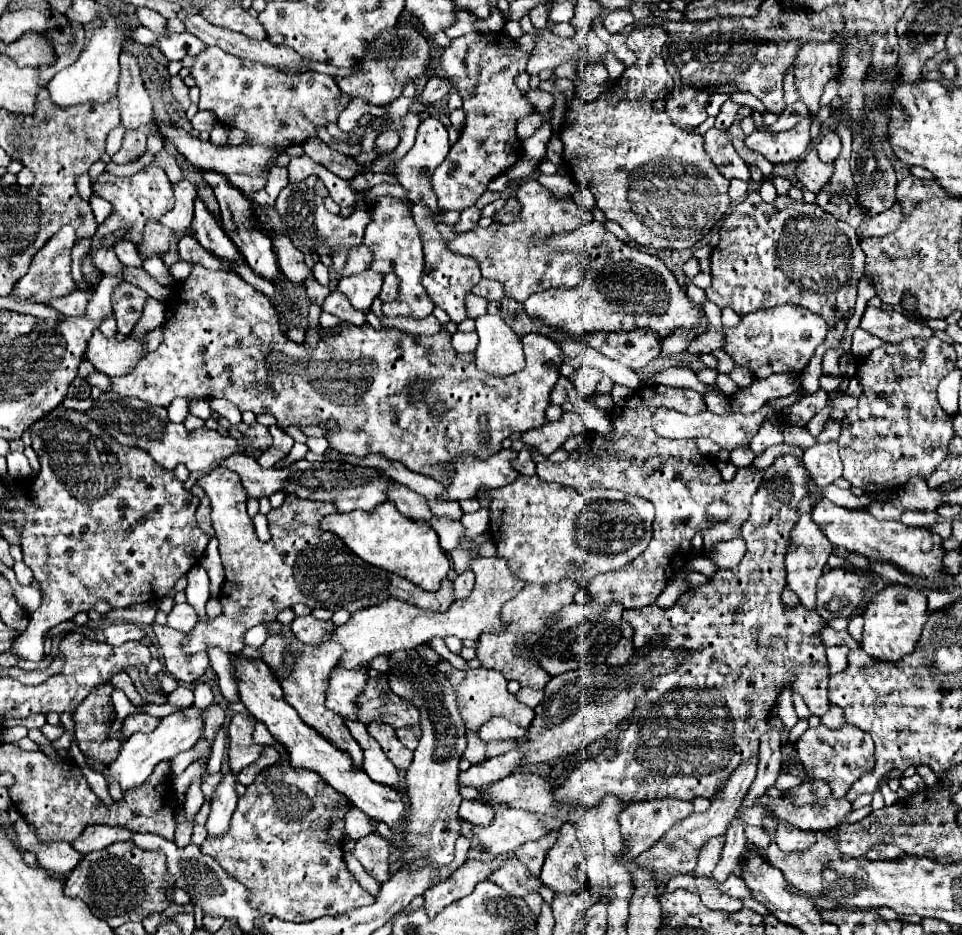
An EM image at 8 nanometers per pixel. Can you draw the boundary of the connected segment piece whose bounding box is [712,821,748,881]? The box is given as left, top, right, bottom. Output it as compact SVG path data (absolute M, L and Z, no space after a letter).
M742 821L732 823L726 833L726 843L724 843L720 861L718 861L716 869L712 871L712 877L716 881L724 881L730 873L736 873L736 869L738 869L736 863L738 863L740 853L744 853L746 843L748 843L748 839L744 835L744 823Z

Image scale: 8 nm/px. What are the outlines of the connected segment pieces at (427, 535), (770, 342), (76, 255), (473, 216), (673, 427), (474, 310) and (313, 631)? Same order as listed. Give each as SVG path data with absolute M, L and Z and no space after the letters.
M392 501L374 507L370 513L350 511L328 515L320 521L320 527L338 535L366 563L396 573L416 583L424 591L438 591L440 581L450 569L448 555L438 545L436 531L424 523L412 523L410 519L404 519Z
M780 305L770 309L754 311L752 315L742 317L736 329L724 329L726 341L724 351L742 367L748 367L758 379L772 373L792 373L808 367L814 351L828 333L828 323L800 305Z
M83 239L78 241L71 251L72 257L72 278L75 282L80 282L83 279L81 272L82 259L91 249L92 239Z
M476 205L468 207L460 213L460 220L453 226L454 231L458 234L468 232L477 225L478 219L480 219L480 209Z
M762 407L760 411L752 413L752 415L726 415L726 417L720 417L720 415L694 415L694 417L688 417L688 415L682 415L678 411L670 411L670 409L658 409L656 415L652 417L652 427L654 431L660 435L660 437L668 437L668 439L696 439L696 437L710 437L714 443L718 443L722 449L738 449L742 447L744 441L752 441L752 437L756 435L756 431L760 429L764 417L772 413L770 407Z
M468 295L468 301L470 301L468 315L470 315L472 319L476 319L478 315L484 315L484 313L486 313L486 307L488 307L488 301L486 301L486 299L476 297L476 295Z
M306 615L306 617L296 617L290 627L300 641L320 645L330 637L336 625L332 621L320 621L320 619L314 619L312 615Z

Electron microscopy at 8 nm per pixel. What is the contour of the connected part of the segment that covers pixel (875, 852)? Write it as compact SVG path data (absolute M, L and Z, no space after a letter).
M884 843L870 847L868 853L866 853L866 857L872 859L872 861L876 861L876 859L896 859L896 855L904 855L904 851L896 845L884 845Z

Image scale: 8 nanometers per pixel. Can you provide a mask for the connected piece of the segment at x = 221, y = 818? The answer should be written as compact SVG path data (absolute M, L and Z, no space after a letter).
M228 773L220 781L220 785L216 787L216 791L212 795L212 807L210 807L210 815L206 821L206 829L208 829L210 837L220 837L228 831L230 817L232 817L236 803L238 803L234 783L236 783L236 775Z

